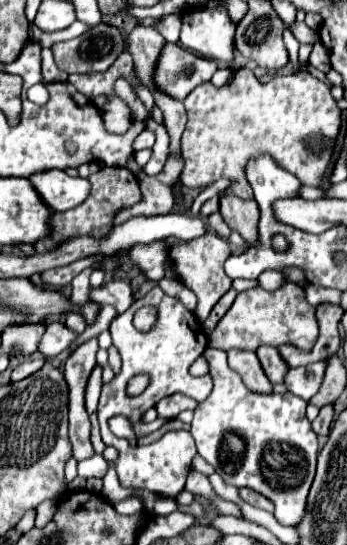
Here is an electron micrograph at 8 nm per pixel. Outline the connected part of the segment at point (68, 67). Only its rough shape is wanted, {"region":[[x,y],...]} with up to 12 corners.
{"region":[[112,25],[54,43],[66,73],[102,71],[124,51]]}

